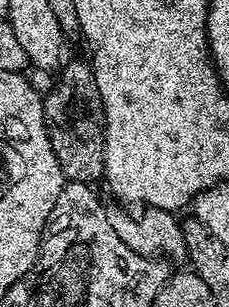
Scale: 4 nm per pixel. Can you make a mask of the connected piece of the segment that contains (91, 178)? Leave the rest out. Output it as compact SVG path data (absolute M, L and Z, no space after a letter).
M85 58L82 59L74 59L61 68L63 71L58 84L50 92L45 92L42 112L48 141L52 145L52 153L56 153L56 161L60 161L63 176L72 183L94 185L104 175L102 147L106 143L106 115L102 111L100 89L96 89L93 66Z

